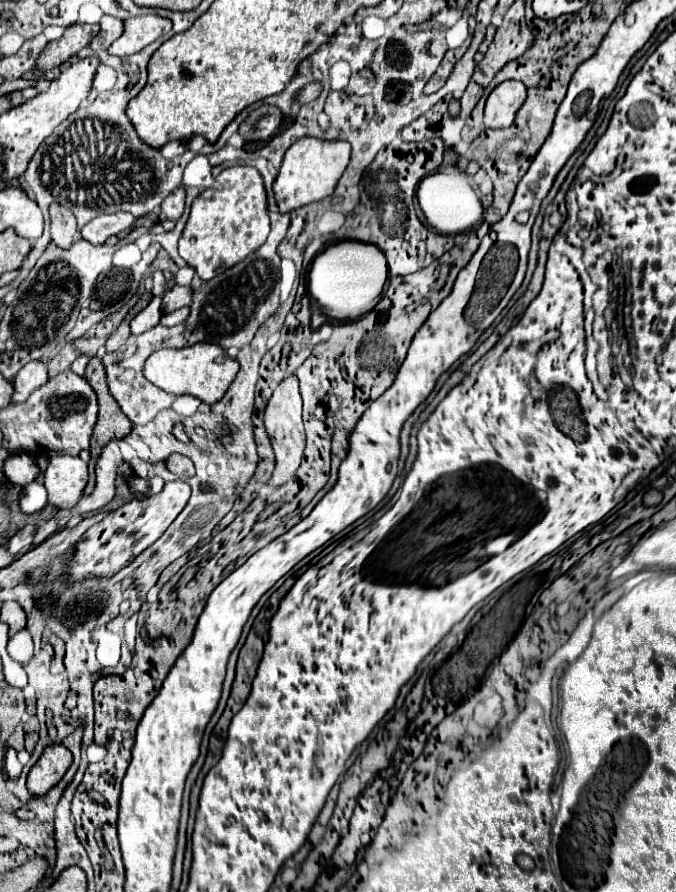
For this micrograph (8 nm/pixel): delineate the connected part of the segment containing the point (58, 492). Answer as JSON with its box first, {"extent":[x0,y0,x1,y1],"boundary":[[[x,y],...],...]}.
{"extent":[43,456,87,508],"boundary":[[[53,456],[49,458],[43,484],[49,492],[49,504],[73,508],[87,484],[87,464],[73,456]]]}

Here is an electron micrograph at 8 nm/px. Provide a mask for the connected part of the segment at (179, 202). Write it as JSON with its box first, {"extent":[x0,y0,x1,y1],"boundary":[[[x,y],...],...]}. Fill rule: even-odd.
{"extent":[159,188,185,222],"boundary":[[[177,188],[175,194],[171,194],[163,200],[161,210],[159,210],[159,222],[165,222],[165,220],[177,222],[183,214],[183,206],[185,206],[185,190]]]}

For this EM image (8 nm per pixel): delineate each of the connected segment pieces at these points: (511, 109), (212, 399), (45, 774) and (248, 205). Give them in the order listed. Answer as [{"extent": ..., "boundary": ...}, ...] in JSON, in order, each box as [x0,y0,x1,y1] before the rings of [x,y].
[{"extent":[485,80,527,128],"boundary":[[[507,80],[499,84],[487,98],[485,104],[485,126],[487,128],[509,128],[513,124],[515,112],[525,102],[527,90],[517,80]]]},{"extent":[143,342,239,404],"boundary":[[[205,342],[181,350],[171,350],[171,348],[157,350],[147,358],[143,368],[145,378],[151,380],[161,390],[171,394],[191,394],[205,404],[215,404],[217,400],[221,400],[229,384],[235,380],[237,372],[239,372],[237,360],[229,358],[223,348]]]},{"extent":[27,744,73,796],"boundary":[[[57,744],[57,746],[47,746],[43,756],[37,760],[37,764],[31,768],[27,776],[27,788],[31,796],[43,796],[47,790],[51,790],[59,780],[65,776],[73,762],[71,752]]]},{"extent":[179,166,269,280],"boundary":[[[231,166],[225,168],[213,182],[211,188],[203,190],[191,204],[191,214],[187,220],[187,226],[179,238],[179,256],[195,268],[201,280],[211,280],[223,270],[239,264],[247,254],[255,252],[269,234],[269,216],[267,216],[267,196],[263,188],[263,178],[257,168],[253,166]]]}]

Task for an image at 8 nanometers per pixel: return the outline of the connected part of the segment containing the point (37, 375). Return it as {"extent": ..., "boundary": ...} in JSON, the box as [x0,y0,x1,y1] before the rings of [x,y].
{"extent":[13,362,47,402],"boundary":[[[29,362],[27,366],[23,366],[19,370],[19,374],[13,380],[15,386],[15,394],[13,394],[13,402],[25,402],[29,398],[29,394],[43,386],[47,382],[47,366],[43,362]]]}

